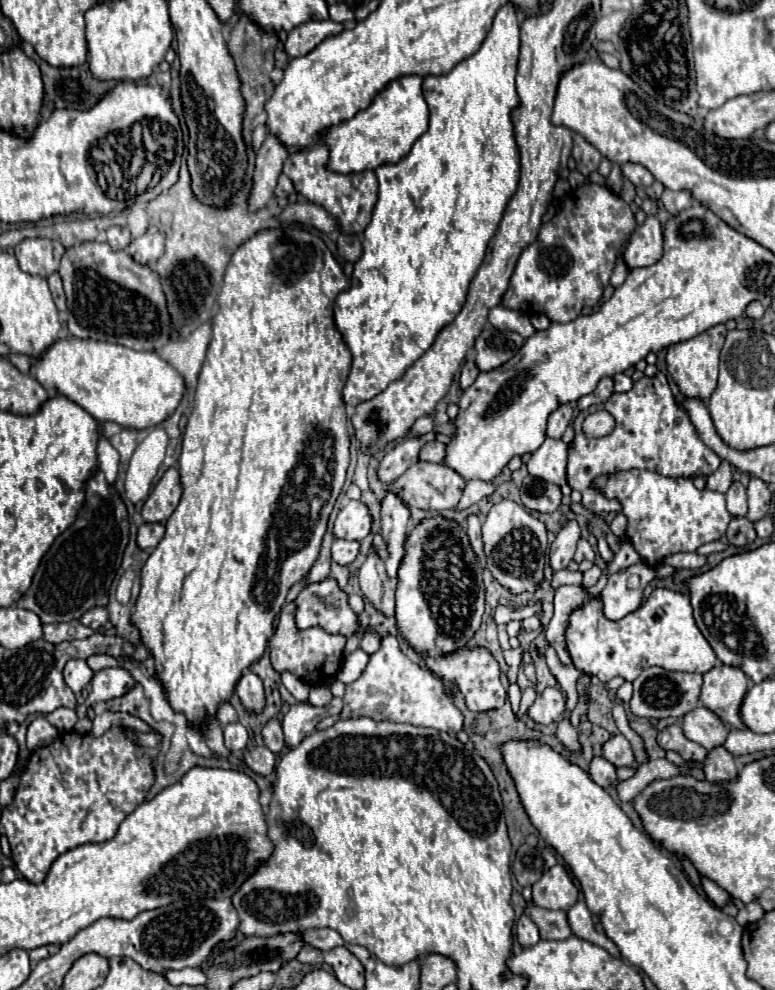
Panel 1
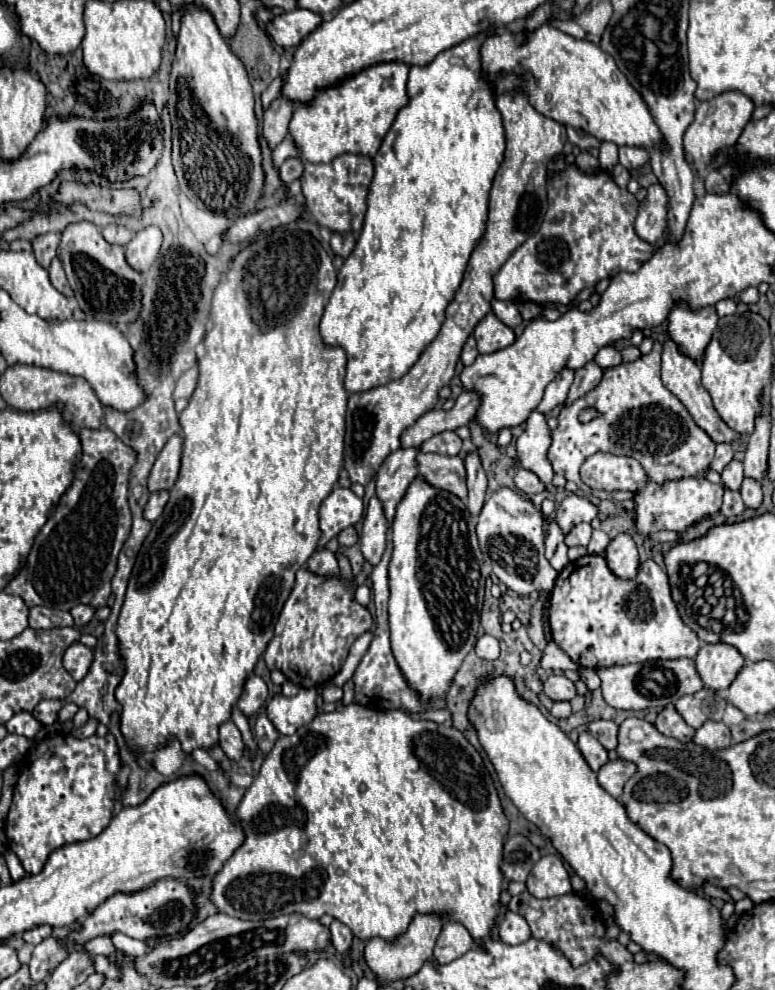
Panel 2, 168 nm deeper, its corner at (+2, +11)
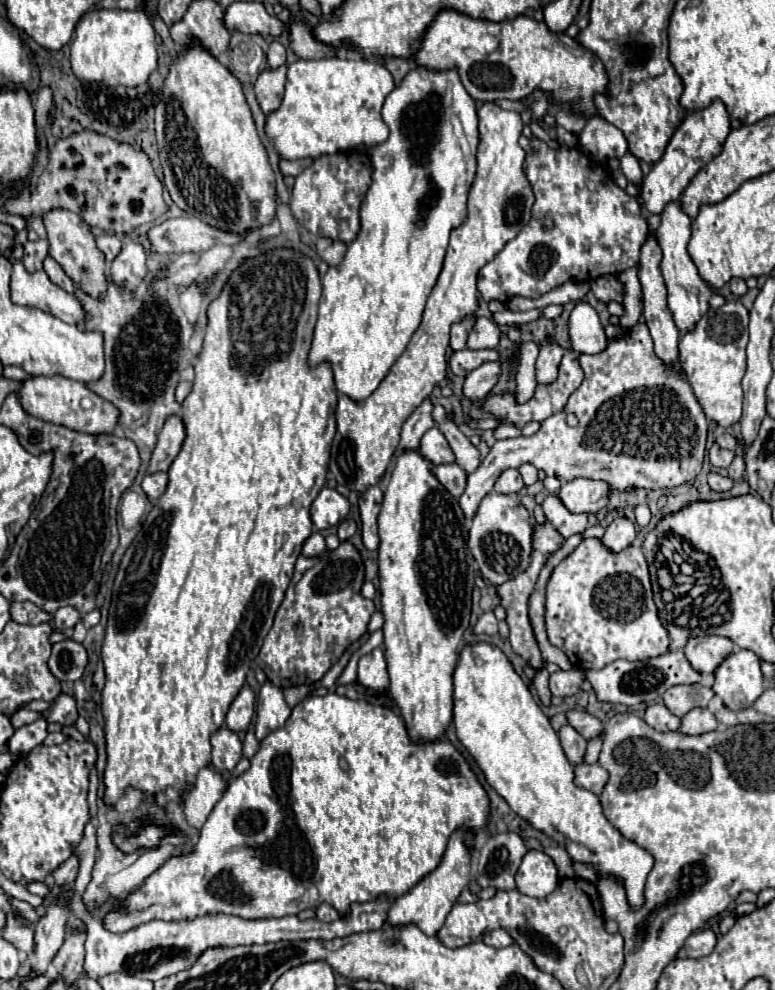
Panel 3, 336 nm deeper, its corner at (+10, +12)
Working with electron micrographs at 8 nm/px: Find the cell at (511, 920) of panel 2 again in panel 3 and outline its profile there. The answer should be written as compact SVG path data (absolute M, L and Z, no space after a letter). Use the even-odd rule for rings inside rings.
M496 928L484 936L484 942L488 946L494 946L494 948L504 948L504 946L514 944L514 938L508 934L506 928Z

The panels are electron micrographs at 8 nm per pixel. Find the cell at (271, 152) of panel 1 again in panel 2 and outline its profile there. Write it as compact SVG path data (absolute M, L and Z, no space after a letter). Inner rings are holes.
M278 95L264 111L264 137L270 147L276 147L288 133L288 123L294 111L294 103L284 95Z

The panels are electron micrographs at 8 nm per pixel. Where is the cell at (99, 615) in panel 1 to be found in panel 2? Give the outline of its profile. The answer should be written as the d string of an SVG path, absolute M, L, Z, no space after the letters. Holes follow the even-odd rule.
M76 605L70 615L74 617L74 627L82 627L86 623L90 623L90 619L94 617L94 607L90 605Z

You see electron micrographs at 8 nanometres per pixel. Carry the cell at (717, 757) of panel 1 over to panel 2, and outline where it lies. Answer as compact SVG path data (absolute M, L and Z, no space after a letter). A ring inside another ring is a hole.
M706 721L700 729L696 729L694 743L706 749L724 749L732 745L730 729L722 721Z

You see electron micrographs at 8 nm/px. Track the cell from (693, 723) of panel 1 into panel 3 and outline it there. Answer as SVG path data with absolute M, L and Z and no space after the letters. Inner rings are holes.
M690 684L690 686L674 686L664 692L664 704L666 708L682 718L686 716L694 706L708 706L710 698L714 696L712 688L704 688L702 684Z

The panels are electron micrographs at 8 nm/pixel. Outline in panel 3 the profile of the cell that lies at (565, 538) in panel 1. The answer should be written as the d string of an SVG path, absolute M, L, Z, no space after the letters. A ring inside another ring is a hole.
M578 478L578 480L566 482L560 488L558 498L572 514L596 514L602 508L606 508L608 494L610 494L610 488L606 488L606 484Z

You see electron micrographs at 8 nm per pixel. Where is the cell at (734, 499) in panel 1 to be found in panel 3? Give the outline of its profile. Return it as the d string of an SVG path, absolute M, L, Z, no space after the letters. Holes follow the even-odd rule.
M716 444L710 448L710 462L714 468L728 468L732 464L732 460L734 460L734 452L722 450Z

